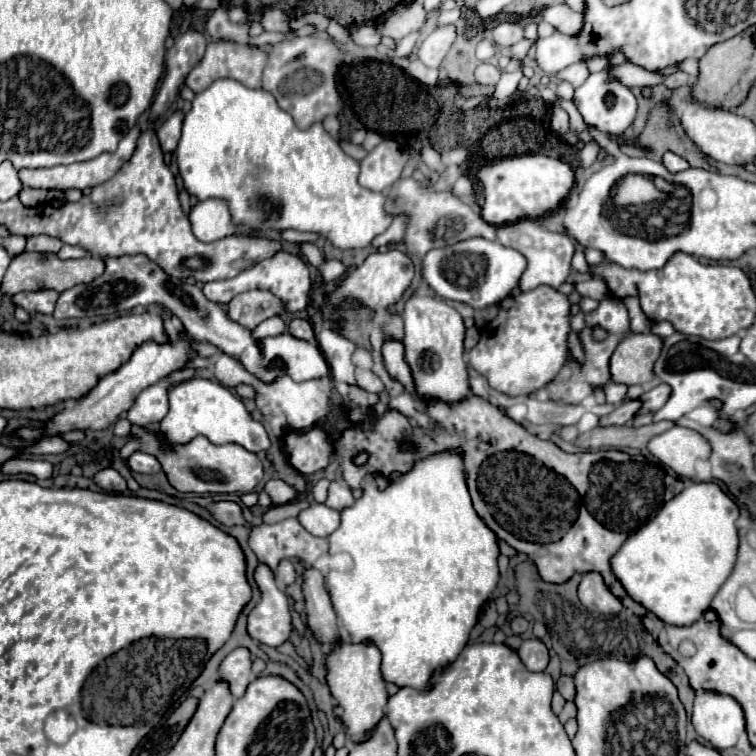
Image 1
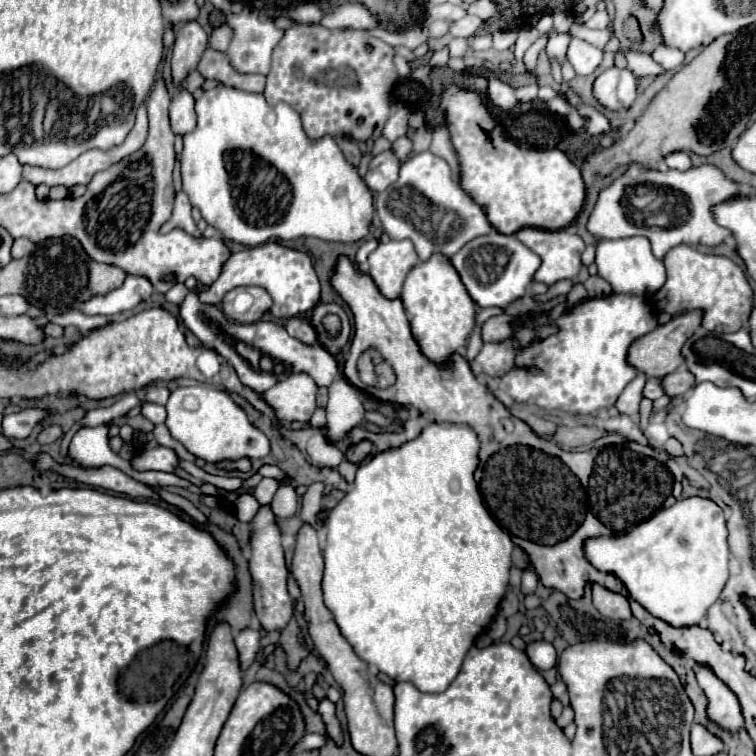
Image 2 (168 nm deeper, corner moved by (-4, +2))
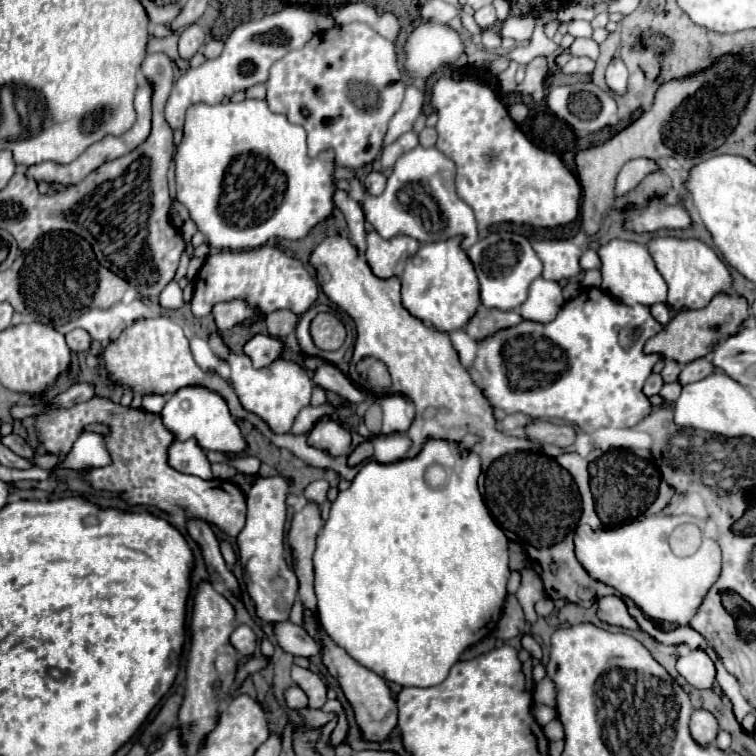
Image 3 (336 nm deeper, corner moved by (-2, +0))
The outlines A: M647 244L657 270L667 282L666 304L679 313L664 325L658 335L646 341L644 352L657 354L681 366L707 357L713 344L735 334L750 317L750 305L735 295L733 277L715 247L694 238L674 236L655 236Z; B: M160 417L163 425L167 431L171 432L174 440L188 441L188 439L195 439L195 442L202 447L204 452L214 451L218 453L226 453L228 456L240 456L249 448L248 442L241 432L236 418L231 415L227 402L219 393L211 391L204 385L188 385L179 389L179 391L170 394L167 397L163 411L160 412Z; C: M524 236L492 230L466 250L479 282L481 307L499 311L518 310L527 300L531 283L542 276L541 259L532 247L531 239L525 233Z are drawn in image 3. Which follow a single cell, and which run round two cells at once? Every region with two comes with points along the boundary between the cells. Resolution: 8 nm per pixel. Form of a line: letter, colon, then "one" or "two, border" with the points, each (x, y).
A: two, border (734, 294), (719, 293), (701, 308), (681, 309), (679, 311)
B: one
C: one

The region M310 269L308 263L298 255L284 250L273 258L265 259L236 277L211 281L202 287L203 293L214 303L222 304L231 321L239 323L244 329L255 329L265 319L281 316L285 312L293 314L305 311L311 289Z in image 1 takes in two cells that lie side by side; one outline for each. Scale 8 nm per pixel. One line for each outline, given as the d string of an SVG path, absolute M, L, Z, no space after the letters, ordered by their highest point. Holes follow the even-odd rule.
M282 250L275 254L273 258L265 259L257 265L253 265L250 269L241 271L236 277L207 282L202 290L207 298L214 303L222 304L224 307L239 293L254 289L271 291L283 301L286 312L291 314L299 312L301 314L308 305L309 290L312 285L310 269L308 263L300 259L297 254L292 255L292 253Z
M254 289L235 295L225 306L231 321L244 329L255 329L265 319L281 316L286 312L285 305L277 295L262 289Z

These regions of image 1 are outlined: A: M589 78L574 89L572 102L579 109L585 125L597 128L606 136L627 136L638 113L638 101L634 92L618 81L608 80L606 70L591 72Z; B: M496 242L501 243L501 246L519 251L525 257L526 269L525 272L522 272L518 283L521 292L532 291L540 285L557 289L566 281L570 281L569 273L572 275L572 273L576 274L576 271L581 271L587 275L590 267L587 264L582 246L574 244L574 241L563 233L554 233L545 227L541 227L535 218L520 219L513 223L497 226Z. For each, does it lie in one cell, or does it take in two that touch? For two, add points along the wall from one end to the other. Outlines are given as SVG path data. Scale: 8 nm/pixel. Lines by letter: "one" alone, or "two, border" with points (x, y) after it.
A: one
B: two, border (577, 245), (570, 260), (573, 272)

